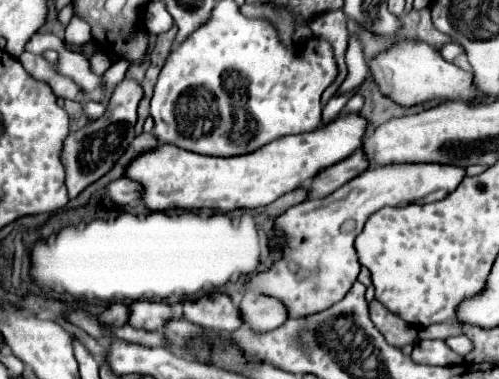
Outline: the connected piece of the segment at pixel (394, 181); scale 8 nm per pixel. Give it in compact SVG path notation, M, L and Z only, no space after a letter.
M379 166L373 170L367 168L363 174L349 180L339 190L335 190L333 194L321 200L305 200L297 206L291 206L287 212L275 218L275 230L279 230L283 238L281 244L283 256L277 262L273 262L273 266L267 272L251 274L247 280L247 288L281 300L287 308L287 318L295 318L295 320L305 318L309 314L317 314L333 306L349 292L349 288L357 280L361 264L355 250L355 238L363 230L363 224L369 214L385 206L403 208L415 202L441 200L451 192L455 192L455 188L461 184L463 178L465 178L465 170L459 166Z

